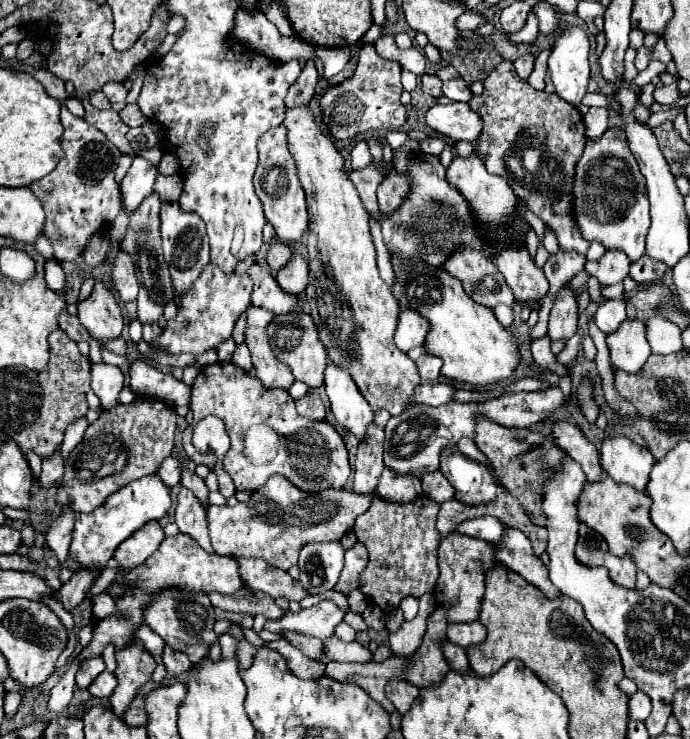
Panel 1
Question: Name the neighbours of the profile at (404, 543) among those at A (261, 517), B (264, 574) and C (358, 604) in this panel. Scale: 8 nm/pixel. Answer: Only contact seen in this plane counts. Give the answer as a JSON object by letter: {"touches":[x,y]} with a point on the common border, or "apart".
{"A":{"touches":[362,512]},"B":"apart","C":{"touches":[364,595]}}

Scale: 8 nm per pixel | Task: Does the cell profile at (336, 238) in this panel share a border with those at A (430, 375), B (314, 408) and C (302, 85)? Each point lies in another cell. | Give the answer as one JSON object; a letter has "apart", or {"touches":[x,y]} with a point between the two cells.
{"A":{"touches":[417,371]},"B":"apart","C":{"touches":[296,104]}}

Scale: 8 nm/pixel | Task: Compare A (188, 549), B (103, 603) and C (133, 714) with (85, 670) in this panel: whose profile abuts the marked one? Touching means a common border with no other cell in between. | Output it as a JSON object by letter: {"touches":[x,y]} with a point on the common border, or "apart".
{"A":{"touches":[90,657]},"B":"apart","C":"apart"}

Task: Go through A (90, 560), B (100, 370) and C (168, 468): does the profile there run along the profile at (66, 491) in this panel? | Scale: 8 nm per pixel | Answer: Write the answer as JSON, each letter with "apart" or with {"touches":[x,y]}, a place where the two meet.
{"A":{"touches":[115,492]},"B":{"touches":[111,409]},"C":{"touches":[161,464]}}

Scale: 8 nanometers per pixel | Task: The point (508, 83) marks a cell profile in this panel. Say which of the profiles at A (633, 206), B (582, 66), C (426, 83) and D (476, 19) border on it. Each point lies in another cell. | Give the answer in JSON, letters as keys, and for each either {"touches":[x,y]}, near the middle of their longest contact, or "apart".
{"A":{"touches":[575,169]},"B":{"touches":[564,100]},"C":"apart","D":"apart"}

